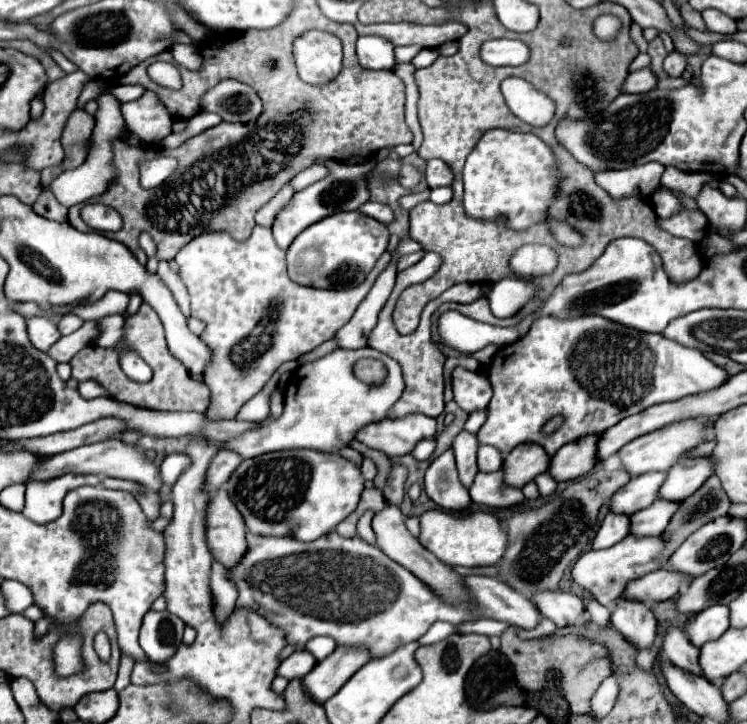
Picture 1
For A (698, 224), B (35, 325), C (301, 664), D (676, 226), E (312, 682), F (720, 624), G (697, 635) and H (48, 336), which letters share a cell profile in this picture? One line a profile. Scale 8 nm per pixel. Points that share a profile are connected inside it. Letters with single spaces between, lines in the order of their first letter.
A D
B H
C
E
F G

